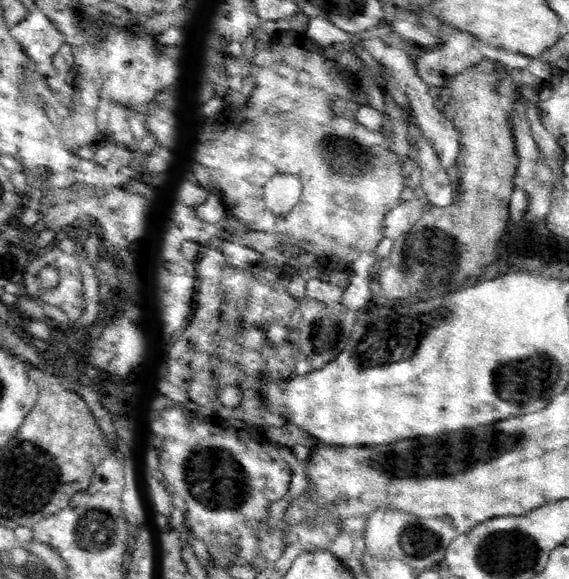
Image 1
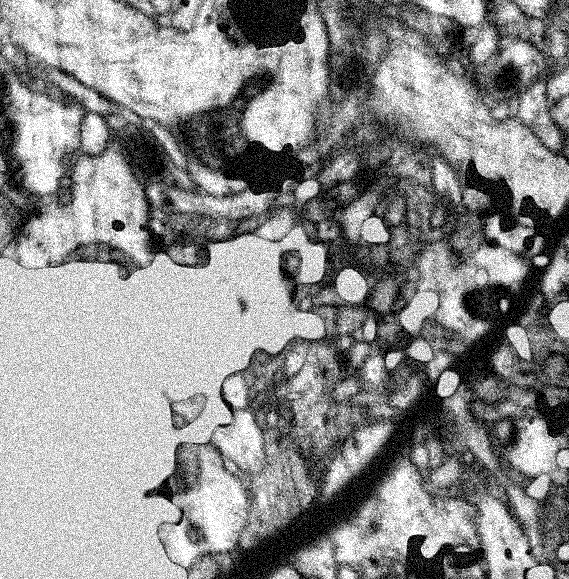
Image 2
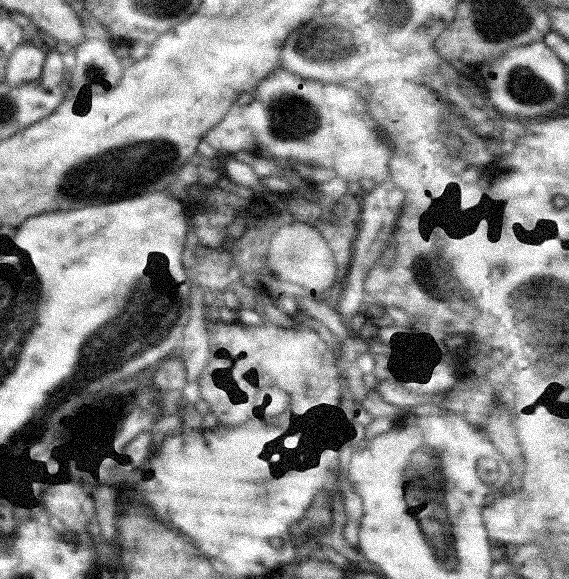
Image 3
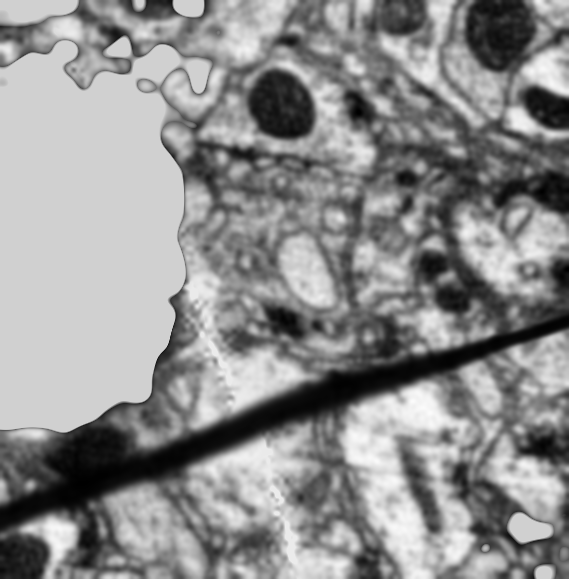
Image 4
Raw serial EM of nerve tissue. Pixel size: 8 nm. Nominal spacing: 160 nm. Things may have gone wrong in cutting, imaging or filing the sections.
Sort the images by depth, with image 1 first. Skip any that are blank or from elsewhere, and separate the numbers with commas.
1, 4, 3, 2

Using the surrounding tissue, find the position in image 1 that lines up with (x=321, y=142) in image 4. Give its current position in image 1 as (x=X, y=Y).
(x=179, y=424)

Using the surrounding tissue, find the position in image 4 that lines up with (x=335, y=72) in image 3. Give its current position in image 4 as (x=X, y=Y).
(x=331, y=68)

